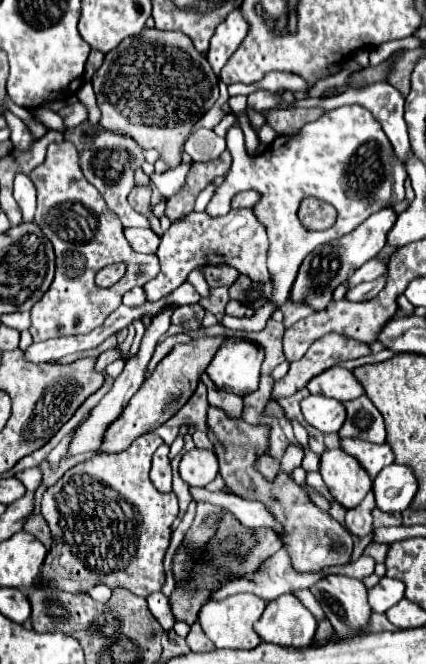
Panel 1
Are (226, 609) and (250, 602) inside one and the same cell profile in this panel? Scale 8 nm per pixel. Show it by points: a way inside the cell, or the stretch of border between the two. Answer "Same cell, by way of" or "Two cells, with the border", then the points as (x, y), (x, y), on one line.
Same cell, by way of (223, 608)

